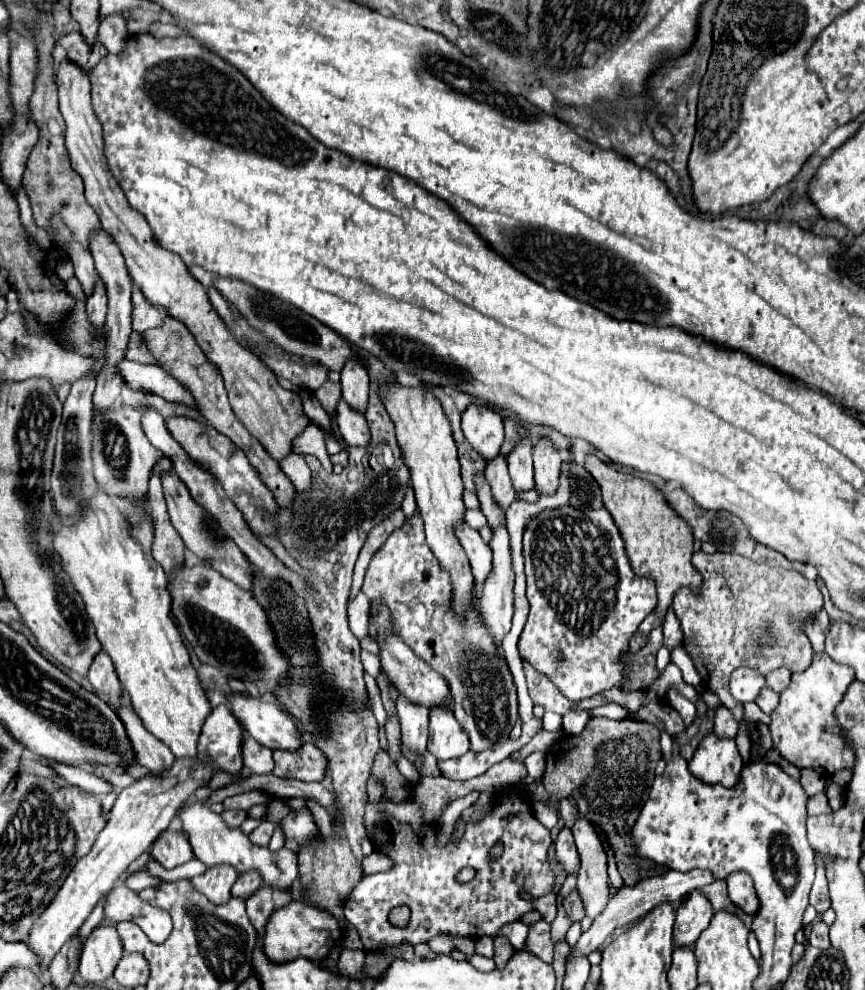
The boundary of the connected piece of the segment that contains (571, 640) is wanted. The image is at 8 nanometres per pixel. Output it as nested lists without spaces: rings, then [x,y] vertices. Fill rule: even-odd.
[[[572,506],[542,510],[536,518],[532,518],[532,522],[524,530],[524,560],[530,614],[518,640],[520,658],[528,660],[538,672],[550,676],[554,684],[560,688],[560,692],[574,702],[590,698],[592,694],[608,690],[612,686],[618,686],[624,674],[624,668],[620,666],[620,654],[628,650],[628,640],[636,632],[638,624],[656,608],[656,584],[654,580],[640,578],[632,572],[624,550],[624,542],[610,514],[604,508],[594,512],[578,512]],[[574,556],[576,556],[576,584],[572,586],[568,576],[570,564],[574,564]],[[558,652],[564,654],[562,660],[558,660]]]

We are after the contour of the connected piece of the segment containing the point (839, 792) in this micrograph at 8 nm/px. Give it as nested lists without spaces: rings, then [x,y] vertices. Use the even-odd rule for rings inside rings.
[[[834,782],[826,788],[826,796],[828,796],[830,806],[832,806],[834,810],[838,810],[838,808],[844,804],[844,790],[842,790],[838,784],[834,784]]]

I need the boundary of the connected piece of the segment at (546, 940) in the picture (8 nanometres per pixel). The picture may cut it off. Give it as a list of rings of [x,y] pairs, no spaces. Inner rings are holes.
[[[540,920],[540,922],[536,922],[536,924],[530,926],[530,934],[528,934],[528,942],[526,942],[526,948],[524,950],[530,950],[540,960],[552,964],[554,944],[550,940],[550,924],[548,922]]]

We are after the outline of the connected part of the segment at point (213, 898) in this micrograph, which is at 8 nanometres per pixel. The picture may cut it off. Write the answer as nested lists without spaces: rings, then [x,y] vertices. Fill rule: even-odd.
[[[218,866],[218,868],[208,868],[206,874],[194,876],[192,884],[194,888],[204,894],[212,904],[226,904],[230,896],[230,888],[236,882],[238,874],[230,866]]]

